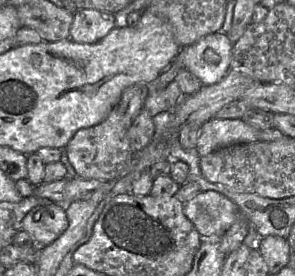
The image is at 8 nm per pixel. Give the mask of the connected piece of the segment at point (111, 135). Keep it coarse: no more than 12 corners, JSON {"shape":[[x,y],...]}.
{"shape":[[117,107],[65,149],[77,176],[120,177],[135,155]]}

